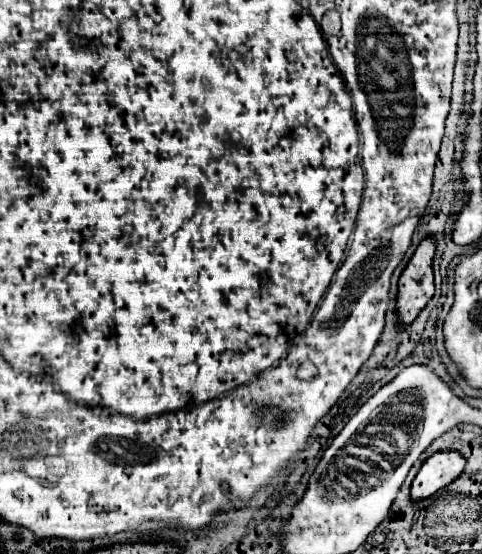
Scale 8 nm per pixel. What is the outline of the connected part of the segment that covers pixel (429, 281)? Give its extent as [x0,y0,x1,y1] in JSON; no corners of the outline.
[397,235,437,323]

